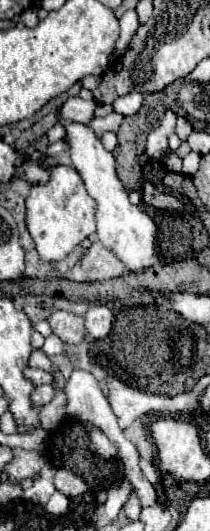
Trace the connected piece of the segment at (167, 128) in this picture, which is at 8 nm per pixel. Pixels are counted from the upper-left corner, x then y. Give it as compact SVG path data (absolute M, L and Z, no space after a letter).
M165 110L161 126L149 132L149 136L147 136L147 148L145 148L145 154L149 158L161 160L161 152L167 148L169 136L175 132L175 120L177 120L177 116L171 110Z

